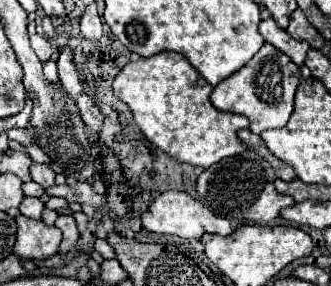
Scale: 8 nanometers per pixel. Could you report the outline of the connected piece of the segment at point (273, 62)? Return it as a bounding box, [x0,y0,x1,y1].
[210,44,300,134]

